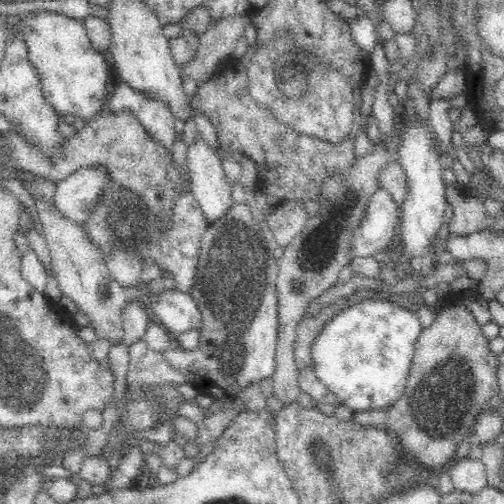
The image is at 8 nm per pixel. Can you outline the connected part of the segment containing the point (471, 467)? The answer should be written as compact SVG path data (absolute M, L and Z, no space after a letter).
M467 457L452 466L449 475L452 485L454 485L454 491L476 494L485 486L489 486L482 460L472 460L472 458Z

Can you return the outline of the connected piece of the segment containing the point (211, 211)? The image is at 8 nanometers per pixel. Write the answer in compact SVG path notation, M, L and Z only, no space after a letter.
M199 135L187 150L190 171L191 194L200 206L209 224L222 218L234 202L230 186L232 182L224 175L221 160Z

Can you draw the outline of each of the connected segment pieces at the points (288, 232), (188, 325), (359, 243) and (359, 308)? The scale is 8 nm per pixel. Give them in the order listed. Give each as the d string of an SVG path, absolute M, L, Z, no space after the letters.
M290 200L279 203L268 216L268 226L278 246L284 248L290 241L301 232L309 215L301 203Z
M173 289L152 297L153 303L147 306L151 318L171 336L176 337L192 328L200 329L200 311L189 293Z
M383 188L374 192L366 214L360 220L350 242L352 257L373 256L374 253L388 251L394 240L394 232L399 228L401 208Z
M366 299L328 320L311 344L318 380L354 413L384 410L404 394L422 325L414 311L383 299Z

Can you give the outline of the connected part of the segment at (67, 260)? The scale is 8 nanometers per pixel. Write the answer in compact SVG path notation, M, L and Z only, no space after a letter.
M36 199L33 214L37 222L43 227L42 236L48 243L51 258L51 271L57 280L57 286L63 296L67 296L89 318L89 326L96 331L98 338L107 338L116 345L120 342L123 333L123 308L136 298L147 294L143 286L131 290L125 288L114 279L106 266L104 253L94 243L84 225L75 223L68 217L48 207L40 199Z

